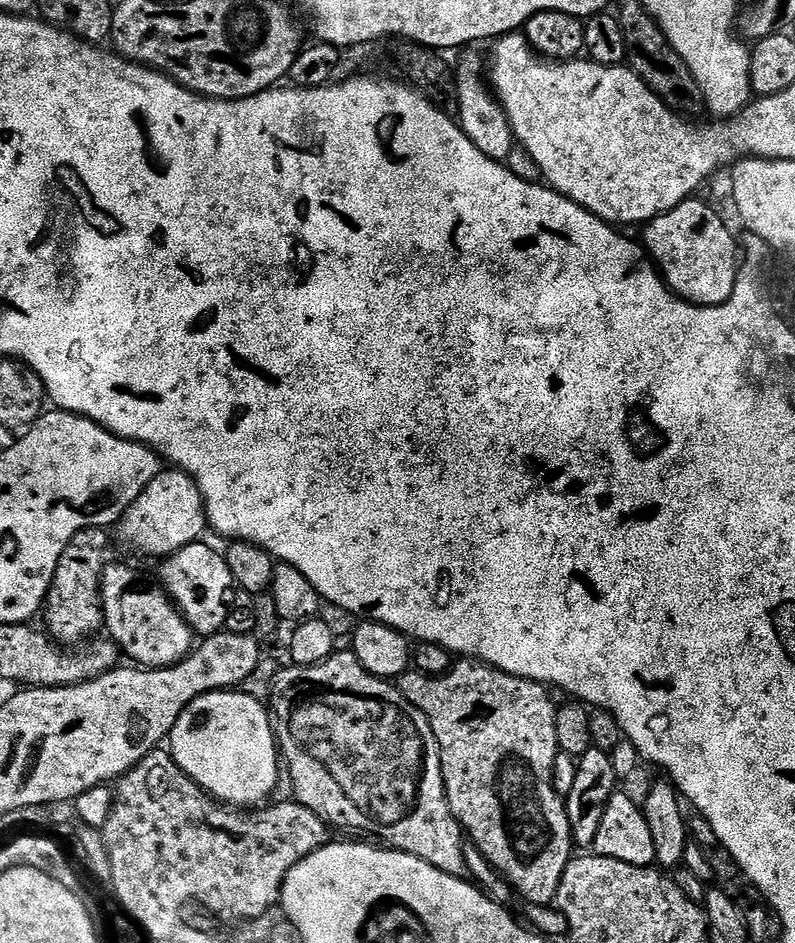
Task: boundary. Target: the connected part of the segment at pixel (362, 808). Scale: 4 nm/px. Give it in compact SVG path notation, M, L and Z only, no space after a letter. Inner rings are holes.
M337 650L330 658L318 662L314 666L281 667L272 680L270 689L270 715L276 734L279 755L286 765L286 772L292 775L292 792L295 803L306 806L318 814L333 829L336 828L357 828L360 832L369 832L377 836L377 841L383 842L387 847L397 851L410 854L414 858L424 860L430 866L442 870L451 876L463 877L468 871L464 861L464 849L466 847L466 836L460 827L460 823L454 818L454 814L448 805L448 795L444 789L444 775L442 774L442 762L440 761L440 747L434 738L434 730L422 714L422 710L415 708L410 701L400 693L395 683L379 676L372 676L358 662L358 658L351 650Z

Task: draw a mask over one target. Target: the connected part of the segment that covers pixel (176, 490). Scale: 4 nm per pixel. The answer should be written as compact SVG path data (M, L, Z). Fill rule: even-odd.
M178 468L161 470L146 490L124 511L118 521L120 536L136 552L144 556L173 556L178 550L197 543L208 528L204 515L204 499L198 486Z

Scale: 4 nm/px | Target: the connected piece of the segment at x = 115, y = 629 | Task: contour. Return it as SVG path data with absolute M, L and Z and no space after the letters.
M105 563L100 578L100 603L103 605L103 627L107 635L115 642L117 648L125 657L129 656L131 663L143 666L145 669L168 669L174 664L180 663L194 648L194 633L192 627L184 620L180 609L172 603L171 596L163 587L155 583L147 584L136 577L132 568L124 564Z

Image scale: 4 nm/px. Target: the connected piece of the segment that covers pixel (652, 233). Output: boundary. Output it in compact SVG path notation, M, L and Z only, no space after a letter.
M700 198L686 199L670 211L647 221L642 231L643 247L663 276L665 284L681 300L714 308L731 298L738 271L738 240L732 237L723 218L710 205L703 204Z

